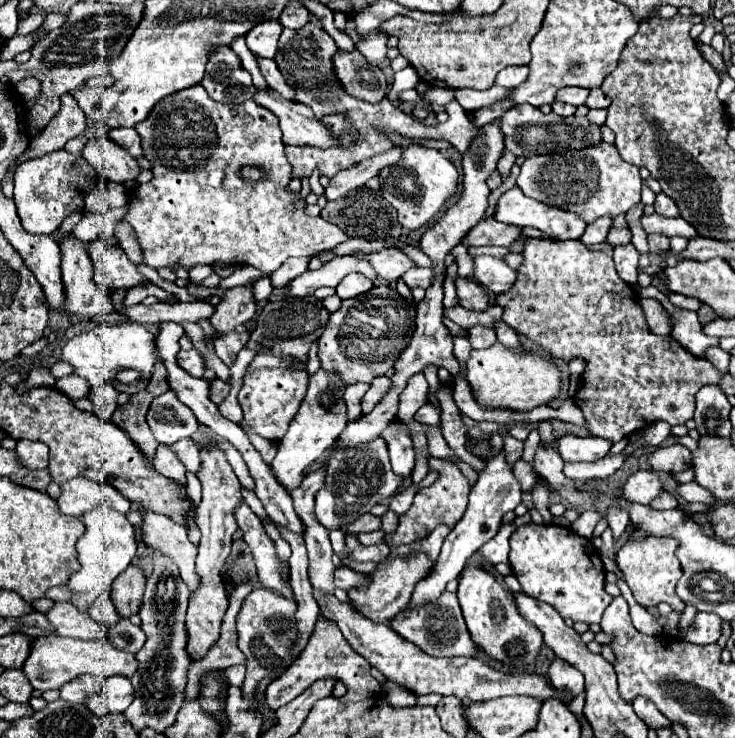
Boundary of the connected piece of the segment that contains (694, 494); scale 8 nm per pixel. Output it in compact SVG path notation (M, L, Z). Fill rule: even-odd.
M693 482L681 484L679 486L679 496L687 502L707 502L707 500L711 500L709 492L703 490L699 484L693 484Z

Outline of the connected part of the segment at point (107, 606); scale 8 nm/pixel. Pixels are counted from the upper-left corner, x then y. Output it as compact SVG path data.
M111 590L103 592L103 596L99 596L99 600L95 600L95 604L91 606L91 616L97 622L103 622L109 628L113 628L119 620L119 614L115 612L115 606L111 602Z

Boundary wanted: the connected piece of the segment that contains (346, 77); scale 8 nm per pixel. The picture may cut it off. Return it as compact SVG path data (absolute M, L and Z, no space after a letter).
M353 48L351 52L337 50L333 62L335 76L343 84L343 90L347 90L347 94L367 100L371 104L377 104L379 100L385 98L387 92L385 74L379 68L367 64L367 60L359 56L357 48Z

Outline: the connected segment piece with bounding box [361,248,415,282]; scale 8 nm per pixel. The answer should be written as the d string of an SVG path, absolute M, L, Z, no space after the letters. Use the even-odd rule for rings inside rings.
M387 248L387 250L381 250L381 252L361 254L361 256L365 256L371 262L377 276L381 276L381 278L385 278L389 282L399 280L407 270L415 268L413 260L407 254L403 254L401 250L397 250L397 248Z

